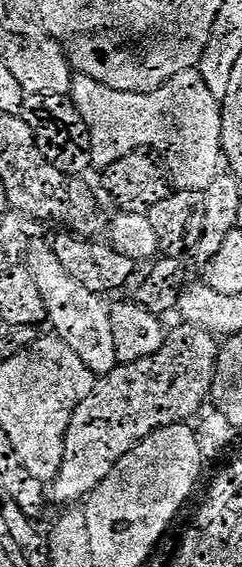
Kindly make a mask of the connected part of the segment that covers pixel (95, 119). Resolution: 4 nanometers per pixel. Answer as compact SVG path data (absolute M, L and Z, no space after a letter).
M199 70L177 73L177 77L173 77L168 83L149 93L118 91L106 87L96 79L89 78L88 75L79 75L72 78L69 98L81 113L87 131L91 134L92 168L108 167L109 161L116 163L118 159L137 151L137 145L141 145L148 152L158 153L161 156L175 191L210 192L210 187L214 185L215 178L219 175L219 163L221 167L224 162L221 137L223 109L221 100L213 97L213 93L209 93L209 87L203 83Z

